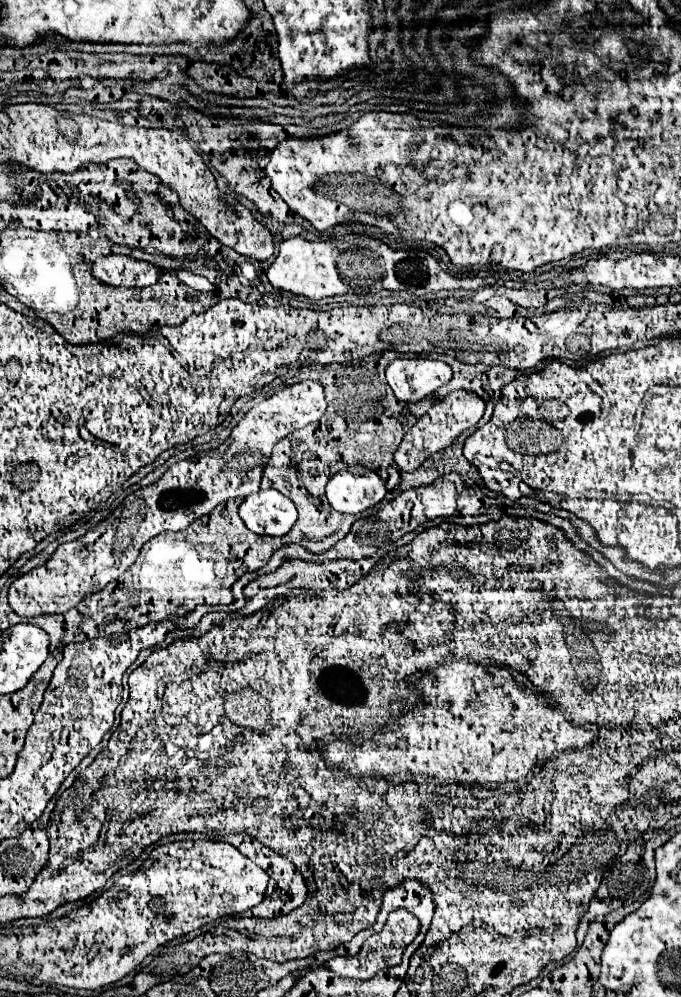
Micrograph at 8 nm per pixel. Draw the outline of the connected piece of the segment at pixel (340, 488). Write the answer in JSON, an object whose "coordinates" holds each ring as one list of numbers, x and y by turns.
{"coordinates":[[349,466,327,482,329,504,343,514,359,514,377,506,387,494,383,480,365,466]]}

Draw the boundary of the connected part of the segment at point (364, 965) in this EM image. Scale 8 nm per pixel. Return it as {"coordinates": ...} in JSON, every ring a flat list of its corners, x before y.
{"coordinates":[[395,910,387,918,387,924,383,926,383,930,379,934,373,934,369,940,365,940,359,954,355,954,355,956,335,956,325,966,341,978,357,978,357,980,373,978,379,970,397,966,401,962,401,954,403,954,405,946,417,936,417,932,419,932,419,920,415,916,411,916,407,910]]}

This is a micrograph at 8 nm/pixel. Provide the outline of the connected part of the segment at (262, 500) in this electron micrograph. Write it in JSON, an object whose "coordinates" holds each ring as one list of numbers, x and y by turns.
{"coordinates":[[269,488,247,496,239,506,239,516,255,534,281,536,295,524,297,508,287,496]]}

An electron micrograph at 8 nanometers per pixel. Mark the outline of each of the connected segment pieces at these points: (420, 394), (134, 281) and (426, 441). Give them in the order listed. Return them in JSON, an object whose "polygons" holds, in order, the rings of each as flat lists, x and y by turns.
{"polygons":[[[397,358,387,366,387,382,401,402,419,402,451,380,451,368,439,360]],[[103,256,103,258,97,258,93,262,93,268,91,268,93,276,99,278,101,282,105,284,111,284,111,286,127,286,127,288,145,288,145,286,151,286,159,280,161,272,167,272,163,268,157,268,145,260,135,260,131,256]],[[463,389,455,390,444,398,437,400,435,406,427,414,423,414,415,422,415,426,403,436,403,442,395,450,397,466,405,472,417,470,431,454,443,450,445,446,449,446,461,432,465,432,469,428,475,428,475,424,483,418,484,412,484,400,475,393]]]}

